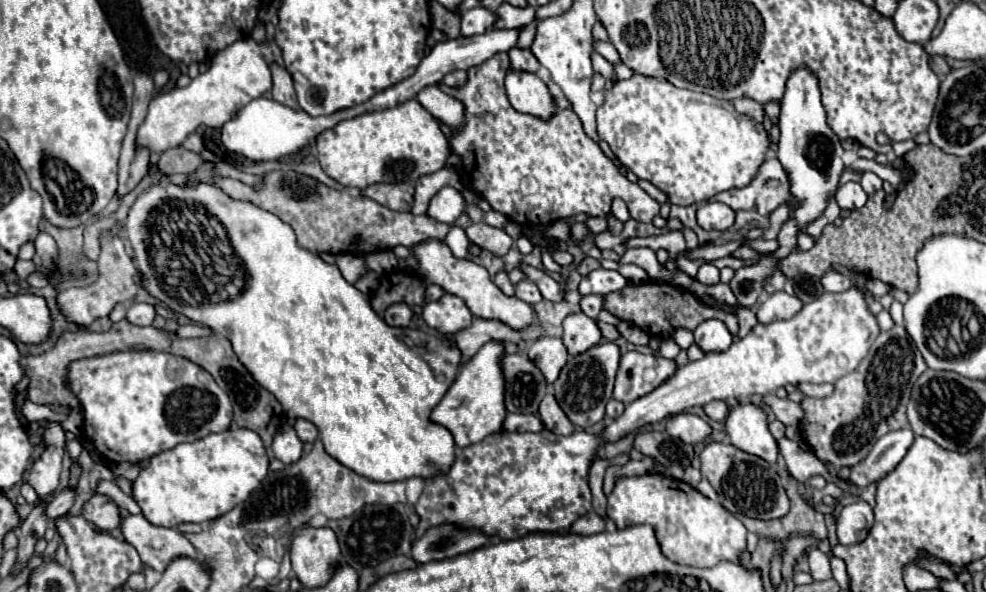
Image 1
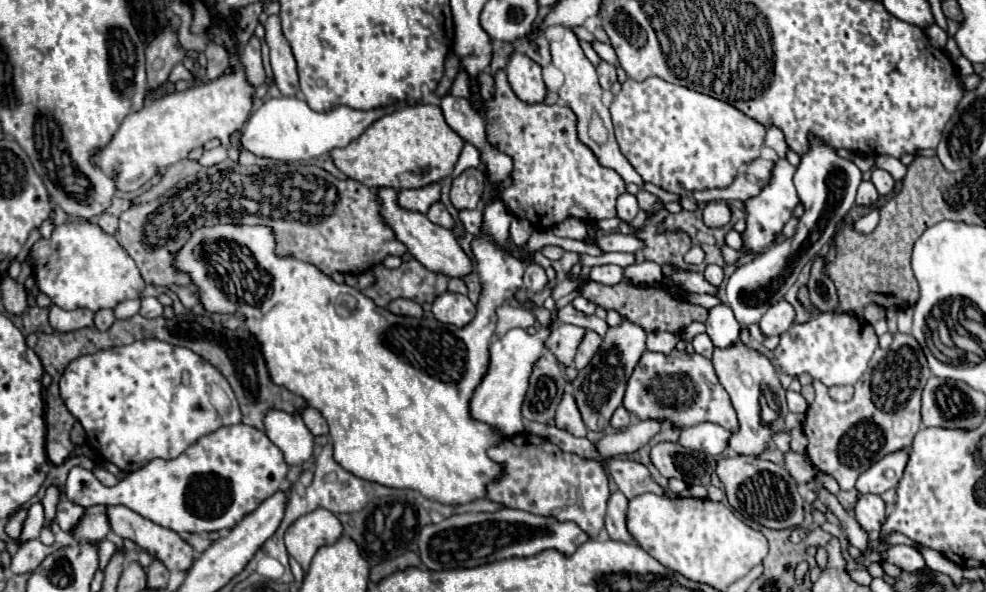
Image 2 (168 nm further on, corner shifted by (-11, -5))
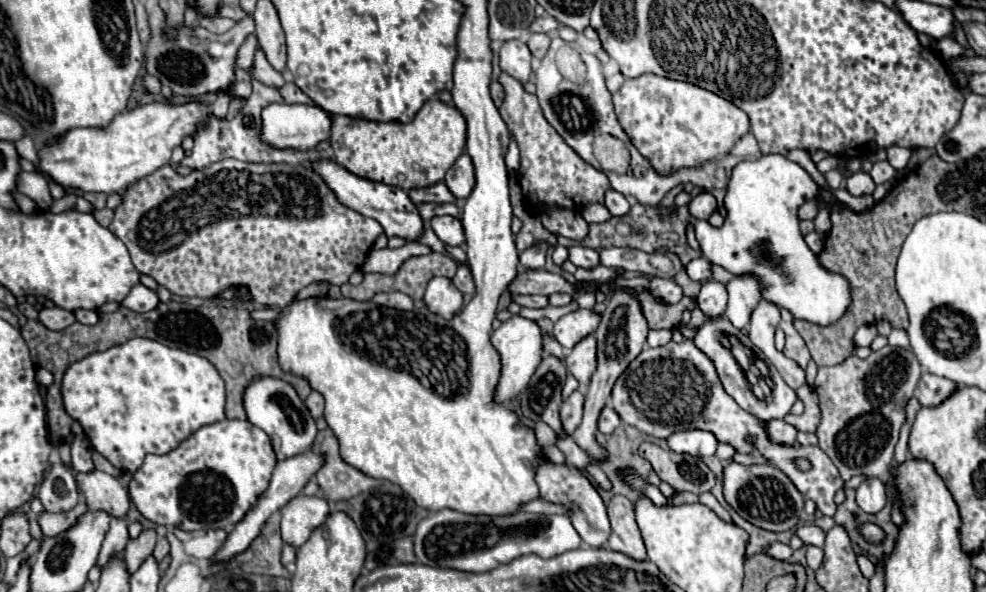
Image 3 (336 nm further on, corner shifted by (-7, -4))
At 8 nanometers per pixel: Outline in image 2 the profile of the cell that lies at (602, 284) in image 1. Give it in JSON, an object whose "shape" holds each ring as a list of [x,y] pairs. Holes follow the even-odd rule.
{"shape":[[[594,266],[590,272],[590,280],[602,282],[604,286],[616,286],[618,282],[624,282],[624,270],[620,266]]]}

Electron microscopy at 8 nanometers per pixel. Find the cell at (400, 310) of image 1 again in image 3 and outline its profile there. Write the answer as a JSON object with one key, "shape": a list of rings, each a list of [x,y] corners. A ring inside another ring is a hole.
{"shape":[[[392,291],[392,293],[376,293],[372,297],[374,303],[378,305],[386,305],[386,307],[392,307],[392,309],[402,309],[402,311],[412,311],[414,303],[408,295],[400,293],[400,291]]]}

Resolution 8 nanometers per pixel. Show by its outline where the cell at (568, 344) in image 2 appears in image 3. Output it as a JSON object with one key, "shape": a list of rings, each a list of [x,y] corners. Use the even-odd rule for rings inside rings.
{"shape":[[[576,309],[576,311],[564,315],[564,317],[560,317],[556,321],[554,337],[562,347],[572,349],[580,339],[594,333],[598,323],[600,323],[600,315],[596,311],[592,311],[592,309]]]}

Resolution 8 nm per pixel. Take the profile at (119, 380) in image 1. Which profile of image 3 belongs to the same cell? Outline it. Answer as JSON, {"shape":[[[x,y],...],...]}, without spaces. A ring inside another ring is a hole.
{"shape":[[[130,339],[124,345],[110,347],[102,353],[92,353],[86,359],[68,367],[62,381],[62,397],[68,415],[82,423],[92,449],[102,453],[120,471],[138,471],[148,453],[168,453],[186,437],[204,425],[222,421],[224,415],[224,381],[210,361],[180,349],[164,347],[150,339]]]}

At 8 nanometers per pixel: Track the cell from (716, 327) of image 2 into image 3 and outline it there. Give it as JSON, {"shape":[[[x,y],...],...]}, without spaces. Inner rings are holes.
{"shape":[[[714,279],[704,281],[704,283],[702,283],[702,291],[700,291],[700,295],[696,297],[696,303],[698,303],[698,307],[704,311],[706,317],[722,315],[724,309],[726,309],[726,303],[728,303],[726,285],[724,285],[724,283],[718,283],[718,281],[714,281]]]}

